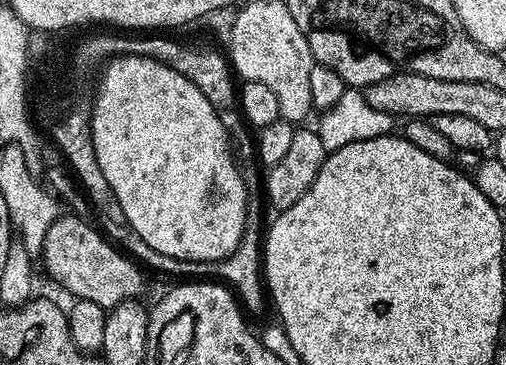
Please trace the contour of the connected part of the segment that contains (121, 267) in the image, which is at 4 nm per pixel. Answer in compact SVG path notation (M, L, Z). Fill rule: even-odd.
M61 214L55 219L45 234L41 253L44 266L75 300L97 302L97 306L108 310L126 300L139 300L143 292L144 269L130 255L122 256L87 222L84 217L74 214Z

